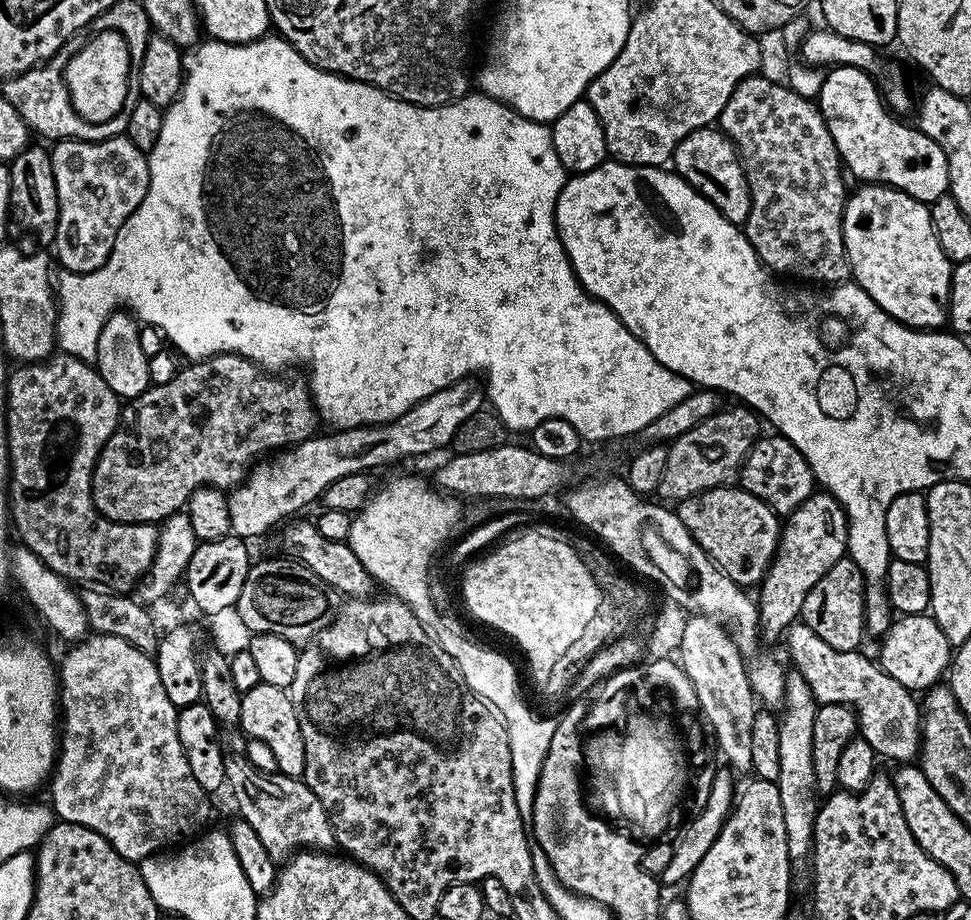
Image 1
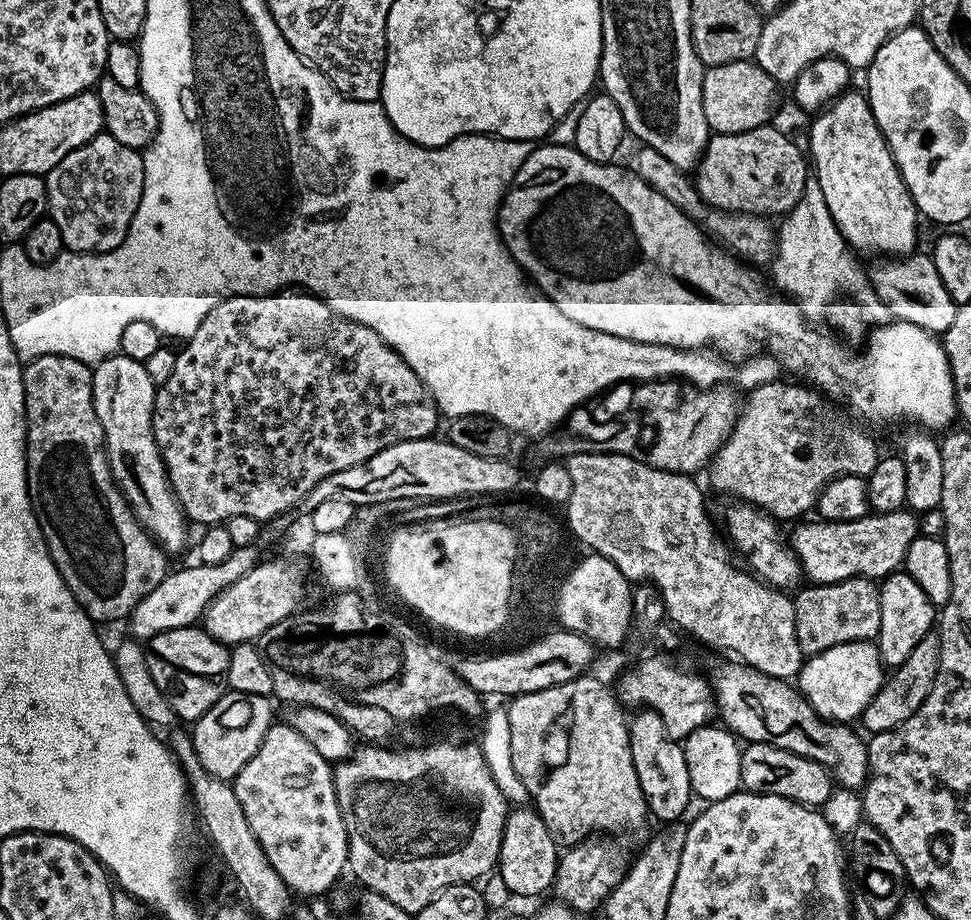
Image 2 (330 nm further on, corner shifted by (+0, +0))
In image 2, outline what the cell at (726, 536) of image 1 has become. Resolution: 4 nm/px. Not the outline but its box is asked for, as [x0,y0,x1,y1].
[790,510,918,584]

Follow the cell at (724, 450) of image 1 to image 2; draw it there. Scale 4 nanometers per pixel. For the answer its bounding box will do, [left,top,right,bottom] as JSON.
[706,378,878,522]

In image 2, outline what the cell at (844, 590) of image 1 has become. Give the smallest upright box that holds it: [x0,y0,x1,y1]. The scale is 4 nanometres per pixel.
[792,576,880,657]

